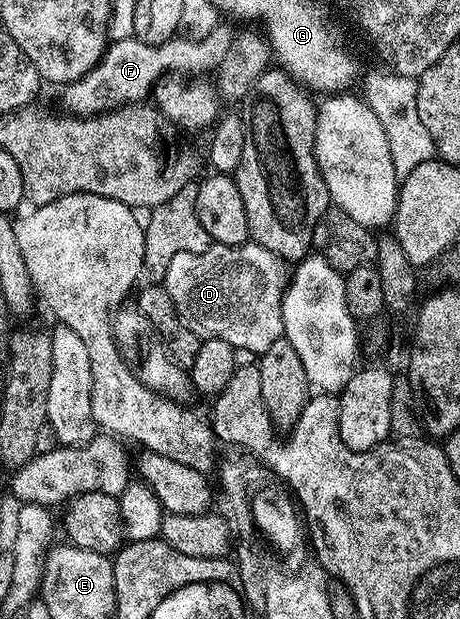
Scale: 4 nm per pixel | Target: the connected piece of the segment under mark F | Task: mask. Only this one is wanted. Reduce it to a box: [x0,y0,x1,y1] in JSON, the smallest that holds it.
[60,25,234,117]

